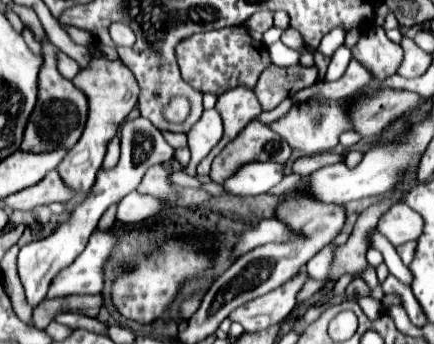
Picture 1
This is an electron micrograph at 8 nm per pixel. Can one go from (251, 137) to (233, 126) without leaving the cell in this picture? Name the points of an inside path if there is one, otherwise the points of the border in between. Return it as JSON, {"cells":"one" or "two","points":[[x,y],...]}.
{"cells":"two","points":[[210,176],[211,165],[215,157],[231,141],[234,141],[234,138],[237,138],[239,133],[249,126],[251,121],[254,121]]}

